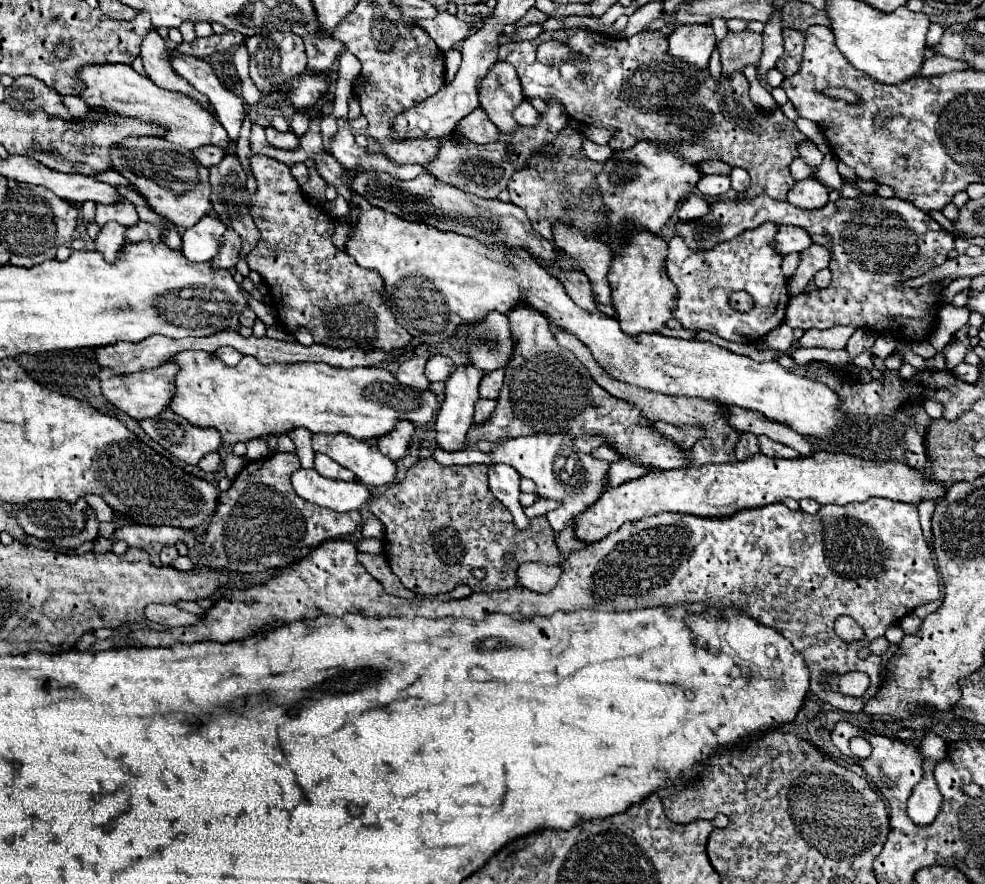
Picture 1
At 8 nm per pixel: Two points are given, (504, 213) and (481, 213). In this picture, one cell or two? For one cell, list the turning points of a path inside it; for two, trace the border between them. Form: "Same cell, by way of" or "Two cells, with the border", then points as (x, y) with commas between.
Same cell, by way of (492, 206)

